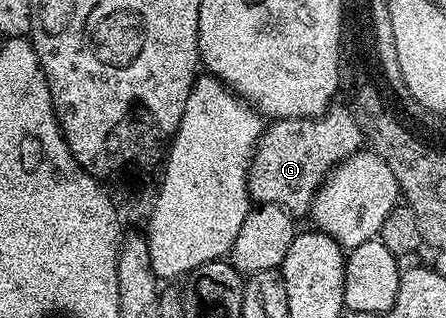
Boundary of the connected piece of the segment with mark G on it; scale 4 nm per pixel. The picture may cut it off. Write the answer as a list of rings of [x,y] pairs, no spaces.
[[[332,105],[321,115],[313,119],[277,119],[264,130],[263,136],[255,147],[255,154],[251,156],[251,166],[247,168],[247,191],[256,204],[272,203],[290,211],[292,216],[306,216],[311,209],[311,202],[323,180],[327,178],[339,163],[354,155],[364,146],[361,132],[357,129],[355,114],[350,106],[338,107]]]

